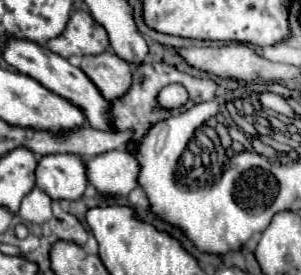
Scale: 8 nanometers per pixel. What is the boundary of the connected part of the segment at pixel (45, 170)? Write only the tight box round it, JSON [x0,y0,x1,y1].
[35,154,89,200]

